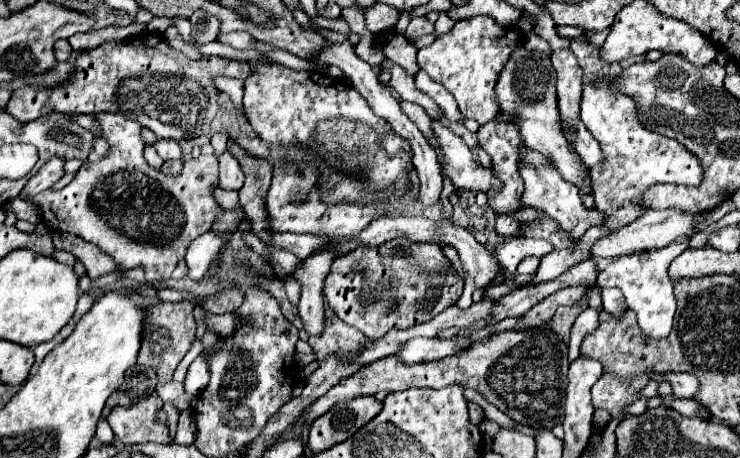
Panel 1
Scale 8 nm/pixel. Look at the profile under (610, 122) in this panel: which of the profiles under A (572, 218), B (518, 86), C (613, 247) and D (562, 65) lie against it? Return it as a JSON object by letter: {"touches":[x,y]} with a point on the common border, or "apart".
{"A":{"touches":[600,214]},"B":{"touches":[591,181]},"C":{"touches":[628,223]},"D":{"touches":[580,101]}}

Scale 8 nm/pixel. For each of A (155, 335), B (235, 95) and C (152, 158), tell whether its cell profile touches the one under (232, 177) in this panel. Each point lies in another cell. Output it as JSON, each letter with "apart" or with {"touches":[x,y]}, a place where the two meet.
{"A":"apart","B":"apart","C":"apart"}

